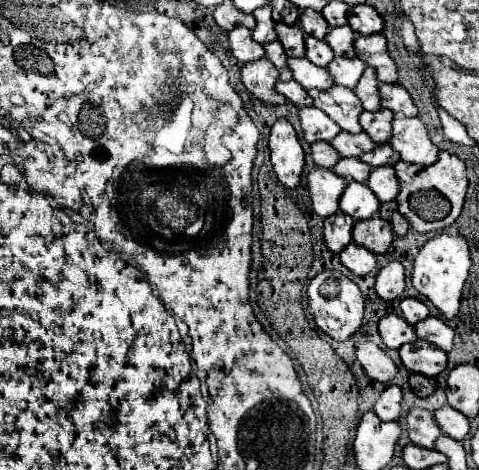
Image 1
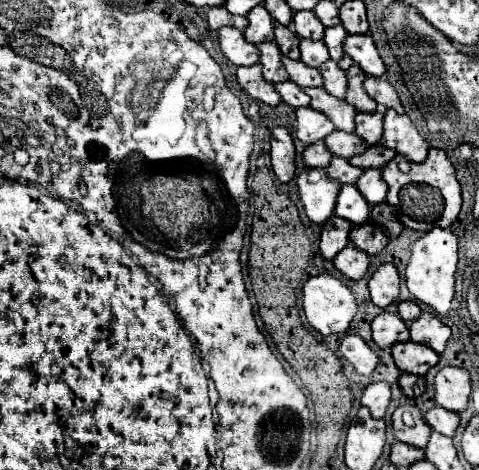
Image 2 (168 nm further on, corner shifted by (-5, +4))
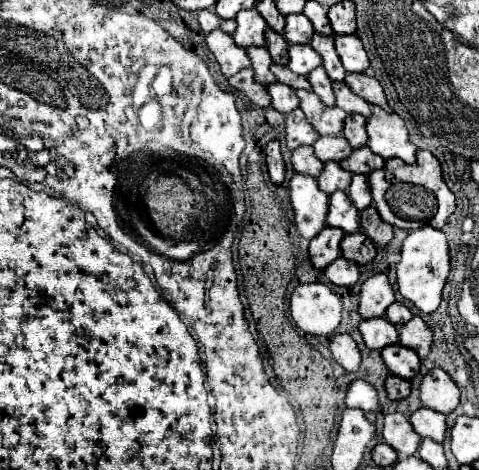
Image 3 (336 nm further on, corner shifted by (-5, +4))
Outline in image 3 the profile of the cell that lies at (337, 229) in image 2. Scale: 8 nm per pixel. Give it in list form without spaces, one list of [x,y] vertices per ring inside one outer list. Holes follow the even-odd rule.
[[[324,227],[320,231],[320,235],[316,235],[310,245],[308,245],[308,253],[310,253],[310,261],[314,269],[324,269],[328,267],[334,259],[340,257],[340,241],[342,241],[344,233],[340,233],[338,229],[328,229]]]

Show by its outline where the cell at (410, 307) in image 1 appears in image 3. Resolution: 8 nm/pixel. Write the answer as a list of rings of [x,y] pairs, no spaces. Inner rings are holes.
[[[392,303],[392,305],[386,309],[386,319],[388,319],[392,325],[400,327],[400,325],[404,325],[404,323],[408,323],[408,321],[412,319],[412,313],[410,313],[408,307],[404,307],[404,305],[400,305],[400,303]]]

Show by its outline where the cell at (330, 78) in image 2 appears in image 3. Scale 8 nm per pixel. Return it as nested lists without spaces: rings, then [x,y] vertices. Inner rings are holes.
[[[316,67],[314,71],[308,73],[308,81],[312,85],[312,91],[320,97],[320,101],[326,105],[326,107],[332,107],[336,103],[336,99],[332,97],[332,83],[328,81],[328,75],[324,73],[324,67]]]

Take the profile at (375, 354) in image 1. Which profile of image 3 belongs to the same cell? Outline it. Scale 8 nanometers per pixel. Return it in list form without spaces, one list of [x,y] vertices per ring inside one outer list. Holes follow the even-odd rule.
[[[334,335],[330,339],[330,353],[346,371],[356,371],[360,367],[360,351],[348,335]]]

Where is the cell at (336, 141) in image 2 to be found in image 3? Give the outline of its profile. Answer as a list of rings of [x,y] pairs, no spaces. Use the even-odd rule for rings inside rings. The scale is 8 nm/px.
[[[336,135],[336,137],[318,137],[318,141],[314,143],[314,155],[322,163],[326,163],[326,161],[342,161],[352,151],[354,149],[348,145],[348,141],[344,141],[342,135]]]

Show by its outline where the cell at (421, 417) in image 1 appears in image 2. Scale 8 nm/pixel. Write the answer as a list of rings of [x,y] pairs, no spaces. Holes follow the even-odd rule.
[[[402,405],[392,415],[394,435],[398,441],[424,449],[428,445],[428,437],[432,435],[432,427],[426,423],[424,413],[414,405]]]

